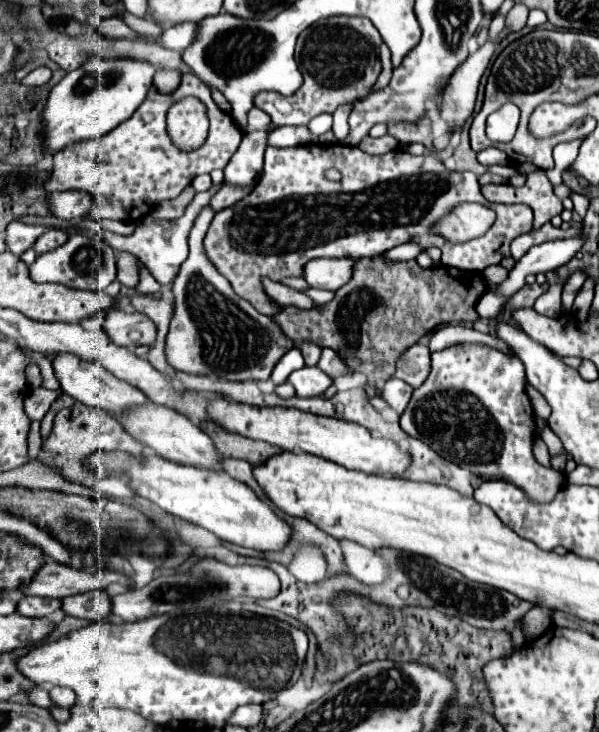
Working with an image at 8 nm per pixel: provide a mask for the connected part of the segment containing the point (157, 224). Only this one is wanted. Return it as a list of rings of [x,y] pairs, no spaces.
[[[212,187],[212,189],[204,191],[204,193],[198,193],[198,195],[190,201],[190,205],[186,207],[186,211],[184,211],[184,215],[182,215],[180,219],[166,221],[166,219],[154,219],[152,215],[148,215],[148,217],[144,217],[144,219],[136,225],[136,229],[134,229],[132,235],[126,235],[126,237],[124,237],[124,235],[116,235],[116,233],[112,233],[112,231],[102,231],[102,235],[104,235],[106,243],[108,243],[112,249],[116,249],[116,251],[126,251],[126,253],[138,257],[138,259],[150,269],[150,273],[154,275],[154,279],[156,279],[160,285],[168,287],[168,285],[174,281],[174,277],[176,277],[178,267],[182,265],[182,261],[188,257],[188,243],[186,243],[186,239],[188,239],[188,233],[190,233],[190,229],[192,229],[192,223],[196,221],[196,215],[200,215],[200,211],[208,205],[212,193],[216,193],[218,189],[220,189],[220,187]]]

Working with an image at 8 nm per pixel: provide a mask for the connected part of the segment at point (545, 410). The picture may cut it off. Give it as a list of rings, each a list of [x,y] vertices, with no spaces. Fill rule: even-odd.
[[[527,381],[525,389],[529,396],[535,416],[540,419],[547,420],[551,414],[551,408],[544,397],[542,397],[539,391],[534,389],[534,387],[532,387],[532,385],[530,385]]]

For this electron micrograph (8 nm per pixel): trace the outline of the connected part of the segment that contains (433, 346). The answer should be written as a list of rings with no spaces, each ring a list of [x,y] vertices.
[[[444,325],[440,327],[438,331],[434,331],[430,335],[430,341],[428,341],[428,349],[430,351],[442,351],[454,343],[486,343],[490,347],[496,347],[504,353],[510,353],[506,351],[504,343],[500,343],[500,339],[496,337],[488,337],[484,333],[478,333],[476,329],[472,327],[464,327],[464,325]]]

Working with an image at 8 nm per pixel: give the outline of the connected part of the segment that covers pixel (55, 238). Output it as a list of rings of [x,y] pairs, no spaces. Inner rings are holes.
[[[52,229],[52,231],[44,233],[44,235],[40,235],[40,239],[36,239],[36,243],[34,243],[34,251],[36,251],[36,253],[52,251],[52,249],[60,247],[62,243],[66,243],[66,239],[68,239],[68,235],[66,235],[66,233]]]

